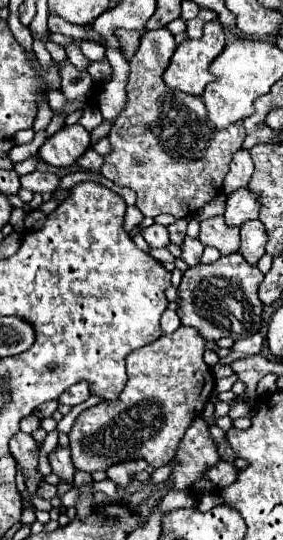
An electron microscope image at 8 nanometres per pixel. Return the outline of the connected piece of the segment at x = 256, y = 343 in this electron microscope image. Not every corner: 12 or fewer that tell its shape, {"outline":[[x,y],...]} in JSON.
{"outline":[[261,333],[235,341],[231,355],[219,363],[229,365],[239,357],[259,353],[263,347]]}

